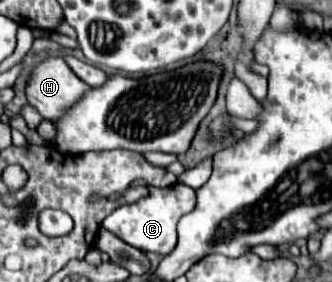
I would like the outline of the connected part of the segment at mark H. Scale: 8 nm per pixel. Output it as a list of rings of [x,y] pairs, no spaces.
[[[51,56],[35,64],[25,94],[29,104],[51,120],[59,118],[65,108],[75,104],[83,96],[85,88],[87,84],[73,74],[63,58]]]

